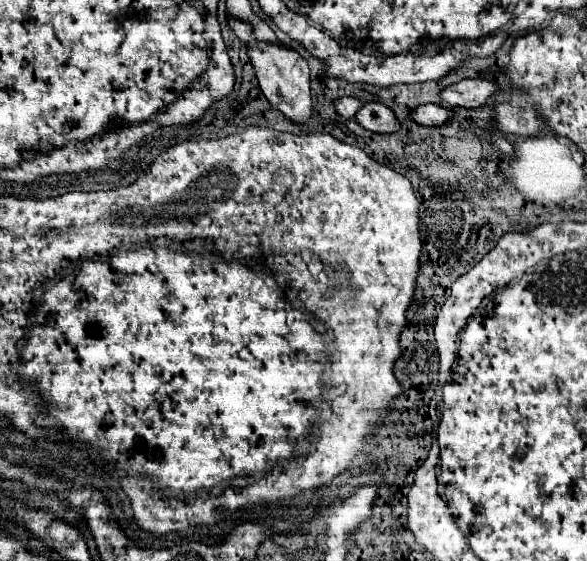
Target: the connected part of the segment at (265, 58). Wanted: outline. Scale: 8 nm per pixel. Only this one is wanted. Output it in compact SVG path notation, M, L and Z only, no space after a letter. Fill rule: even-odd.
M227 16L227 22L231 26L231 30L235 32L235 36L247 46L247 54L251 58L251 64L255 68L259 86L265 94L265 98L279 110L283 112L289 120L293 122L307 122L313 114L313 106L311 106L311 88L309 88L309 68L307 62L291 48L279 44L279 42L263 42L257 40L253 36L253 26L235 18L235 16Z

